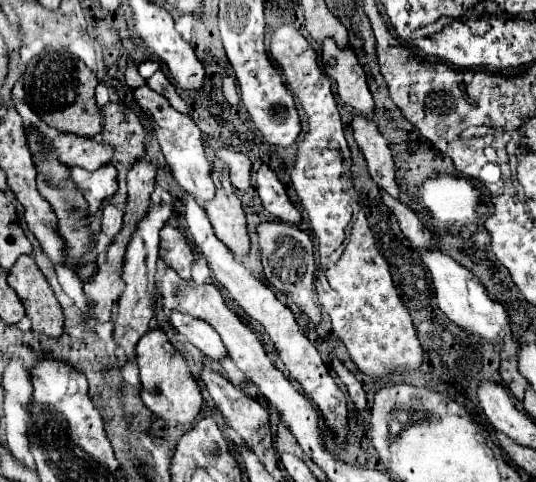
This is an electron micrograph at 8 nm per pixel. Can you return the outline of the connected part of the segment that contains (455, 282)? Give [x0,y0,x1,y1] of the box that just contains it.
[422,248,508,342]

